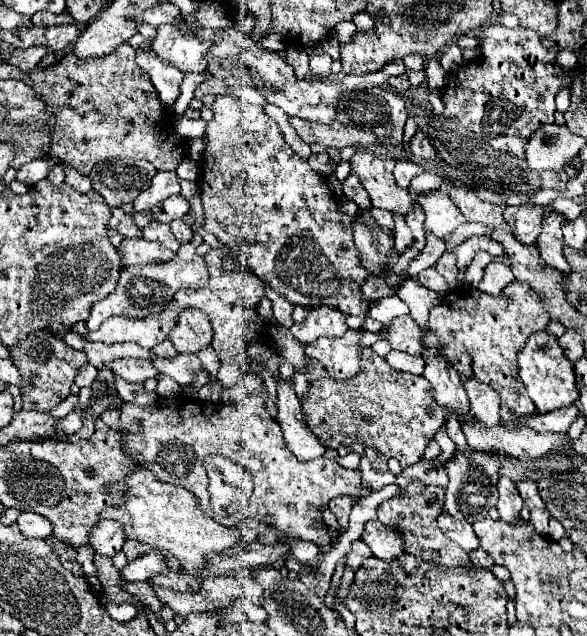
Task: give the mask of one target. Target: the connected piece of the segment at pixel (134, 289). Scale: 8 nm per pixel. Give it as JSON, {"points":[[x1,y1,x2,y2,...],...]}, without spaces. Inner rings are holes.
{"points":[[192,242,181,243,178,256,172,262,122,268,116,290,112,294,108,294,104,300,94,304,94,308,90,312,90,318,86,320,86,326,88,326,90,332,94,332,106,318,112,318,112,316,148,318,150,314,156,314,156,312,164,310,164,306,172,298,172,294,176,294,176,290,180,290,180,288,196,290,196,288,204,286,206,280,208,280,208,270,204,266,202,256,196,254,196,246]]}

